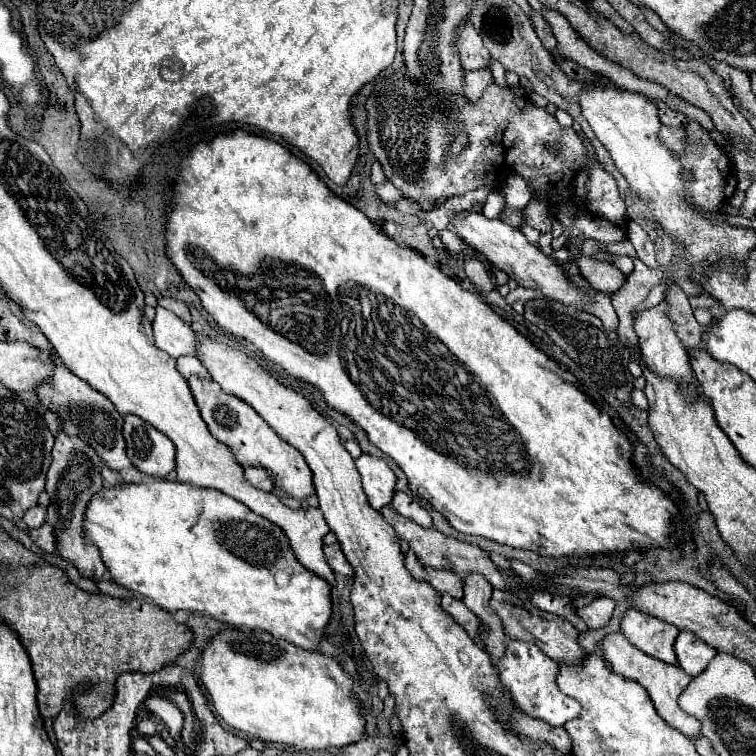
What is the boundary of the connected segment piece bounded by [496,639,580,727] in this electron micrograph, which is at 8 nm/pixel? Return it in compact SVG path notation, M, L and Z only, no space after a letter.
M508 641L508 651L504 659L498 661L498 677L502 683L502 689L510 695L514 707L518 707L522 713L542 719L554 727L564 725L570 719L576 719L580 715L580 705L558 691L556 687L556 673L558 673L558 663L546 657L534 643L522 643L522 641Z

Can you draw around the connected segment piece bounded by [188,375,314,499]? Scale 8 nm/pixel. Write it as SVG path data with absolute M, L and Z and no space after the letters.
M192 375L188 379L190 391L196 399L196 405L200 407L202 419L206 421L210 433L220 439L222 443L226 443L234 457L238 459L240 465L250 465L250 467L264 467L268 471L270 477L274 477L274 485L282 491L286 491L290 497L296 499L306 499L314 493L314 485L312 485L312 475L310 475L310 467L306 465L304 457L300 455L298 449L294 449L290 443L282 441L278 437L278 433L244 401L240 401L234 395L224 393L218 383L214 383L212 379L202 379Z

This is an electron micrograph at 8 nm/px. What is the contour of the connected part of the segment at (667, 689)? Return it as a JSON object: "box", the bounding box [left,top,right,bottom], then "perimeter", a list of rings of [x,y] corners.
{"box":[600,631,700,737],"perimeter":[[[620,631],[608,633],[608,635],[600,641],[600,649],[602,649],[604,659],[612,665],[612,669],[614,669],[618,675],[622,675],[622,677],[626,677],[626,679],[634,679],[636,683],[640,683],[640,685],[648,691],[650,701],[654,703],[656,713],[658,713],[670,727],[678,729],[680,733],[684,733],[684,735],[688,735],[688,737],[700,735],[700,731],[698,731],[698,721],[696,721],[696,719],[690,719],[690,715],[686,715],[684,711],[680,711],[680,707],[678,707],[678,703],[676,703],[678,697],[680,697],[680,693],[682,693],[682,691],[686,689],[686,685],[692,681],[690,675],[686,675],[678,665],[662,663],[662,661],[658,661],[658,659],[646,655],[644,651],[636,649],[636,647],[624,637],[624,633],[620,633]]]}

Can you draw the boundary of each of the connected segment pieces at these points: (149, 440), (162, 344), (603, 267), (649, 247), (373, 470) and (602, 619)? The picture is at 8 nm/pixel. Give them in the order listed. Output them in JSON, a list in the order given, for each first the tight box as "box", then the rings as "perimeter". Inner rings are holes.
[{"box":[122,415,174,477],"perimeter":[[[136,415],[124,417],[122,435],[126,439],[128,459],[140,473],[150,477],[166,477],[174,471],[174,445],[166,435]]]},{"box":[154,307,196,357],"perimeter":[[[156,307],[154,317],[154,345],[162,351],[166,351],[172,357],[180,355],[194,355],[196,335],[180,317],[176,317],[172,311],[164,307]]]},{"box":[576,257,624,293],"perimeter":[[[578,257],[576,265],[580,269],[580,275],[596,291],[616,293],[624,283],[624,273],[618,267],[614,267],[612,263],[590,259],[590,257]]]},{"box":[628,221,658,267],"perimeter":[[[634,221],[628,223],[628,241],[634,245],[638,259],[640,259],[646,267],[658,267],[652,239],[650,239],[650,237],[642,231],[642,227],[640,227],[638,223],[634,223]]]},{"box":[356,455,396,511],"perimeter":[[[360,455],[356,459],[356,469],[362,477],[362,487],[364,493],[368,495],[372,509],[380,511],[382,507],[386,507],[394,495],[394,483],[396,483],[396,477],[388,467],[388,463],[378,457]]]},{"box":[578,597,616,629],"perimeter":[[[600,597],[600,599],[594,599],[592,603],[580,607],[578,615],[590,629],[600,629],[610,621],[610,617],[614,613],[614,605],[616,603],[612,599],[602,599]]]}]

